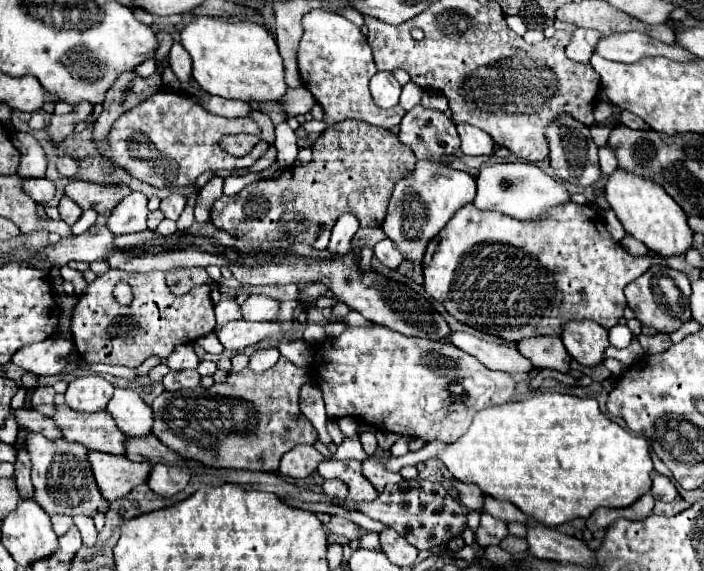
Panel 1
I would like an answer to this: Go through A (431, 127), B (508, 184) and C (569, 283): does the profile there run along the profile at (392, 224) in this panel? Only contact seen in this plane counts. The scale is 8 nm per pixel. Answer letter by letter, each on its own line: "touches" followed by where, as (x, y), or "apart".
A: touches (430, 159)
B: touches (475, 190)
C: touches (443, 227)

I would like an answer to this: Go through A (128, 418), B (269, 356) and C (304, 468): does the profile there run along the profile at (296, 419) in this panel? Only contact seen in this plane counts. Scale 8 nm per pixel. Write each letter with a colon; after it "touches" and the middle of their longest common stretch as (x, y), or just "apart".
A: touches (153, 418)
B: touches (266, 370)
C: touches (291, 449)

